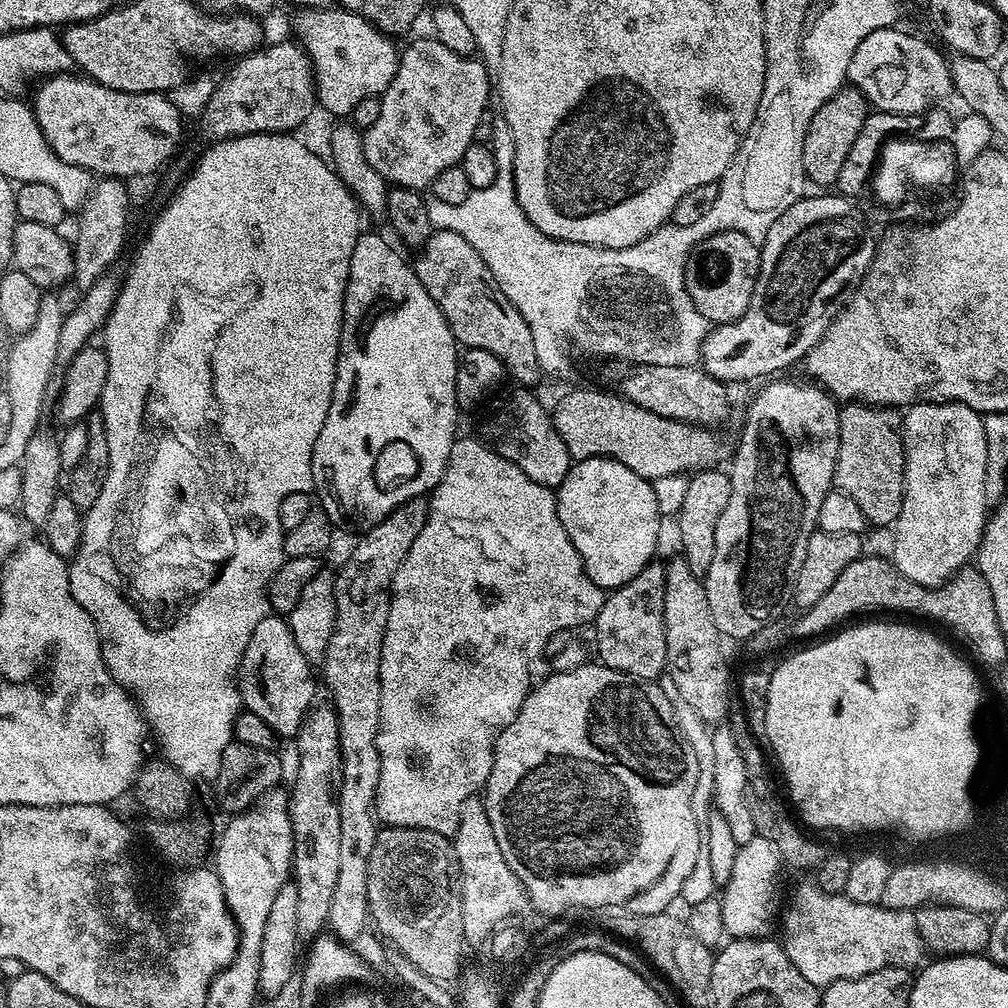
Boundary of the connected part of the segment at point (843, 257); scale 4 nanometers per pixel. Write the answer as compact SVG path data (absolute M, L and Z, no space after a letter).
M805 195L770 226L770 234L766 234L760 248L760 273L746 314L733 324L713 327L700 350L702 367L715 380L756 380L759 376L783 373L780 371L791 364L799 365L826 334L849 295L860 287L876 253L878 240L875 235L868 236L868 228L856 217L856 208L852 205L855 203L851 199L831 195Z

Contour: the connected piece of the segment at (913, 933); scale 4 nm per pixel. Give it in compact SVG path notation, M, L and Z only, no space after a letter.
M815 882L804 884L792 896L792 905L783 913L784 936L782 943L790 962L798 966L798 974L806 982L817 986L827 986L839 980L853 980L871 972L893 966L919 965L925 959L926 945L916 925L916 917L911 911L895 912L881 908L879 904L854 902L850 897L834 892L824 892Z

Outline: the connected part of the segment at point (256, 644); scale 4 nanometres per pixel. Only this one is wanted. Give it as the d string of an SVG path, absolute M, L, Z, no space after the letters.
M269 614L254 626L238 669L238 687L245 709L248 708L268 728L280 736L295 737L300 730L309 708L313 705L312 695L316 684L312 681L313 665L298 650L294 634L287 619L280 614Z

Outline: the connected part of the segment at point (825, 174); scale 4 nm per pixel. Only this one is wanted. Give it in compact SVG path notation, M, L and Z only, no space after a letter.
M845 86L830 97L819 108L818 113L814 114L814 118L811 119L810 126L807 128L806 138L803 142L803 168L805 177L811 183L813 181L822 186L828 185L828 187L835 185L843 161L851 149L851 143L858 138L858 133L862 128L862 122L865 121L869 111L870 106L863 93L853 86Z

